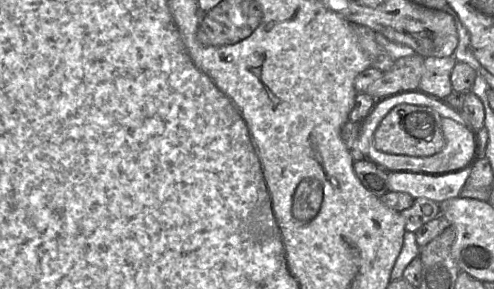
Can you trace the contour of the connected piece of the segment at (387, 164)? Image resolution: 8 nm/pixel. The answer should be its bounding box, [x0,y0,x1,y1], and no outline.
[361,93,477,175]

